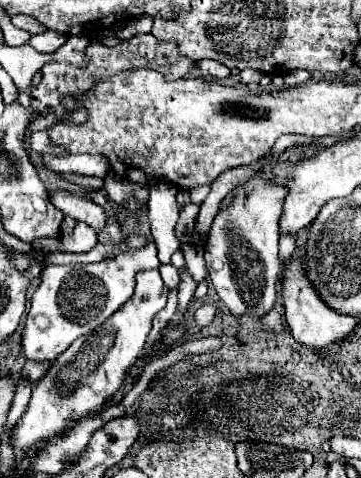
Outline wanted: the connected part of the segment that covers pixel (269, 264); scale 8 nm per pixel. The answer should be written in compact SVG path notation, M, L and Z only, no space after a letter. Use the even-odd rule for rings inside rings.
M271 163L263 165L261 173L245 185L239 185L237 201L229 209L215 215L207 243L207 271L219 299L229 307L231 315L267 315L277 305L277 283L281 273L279 261L279 215L283 209L283 187L263 183L271 175Z

